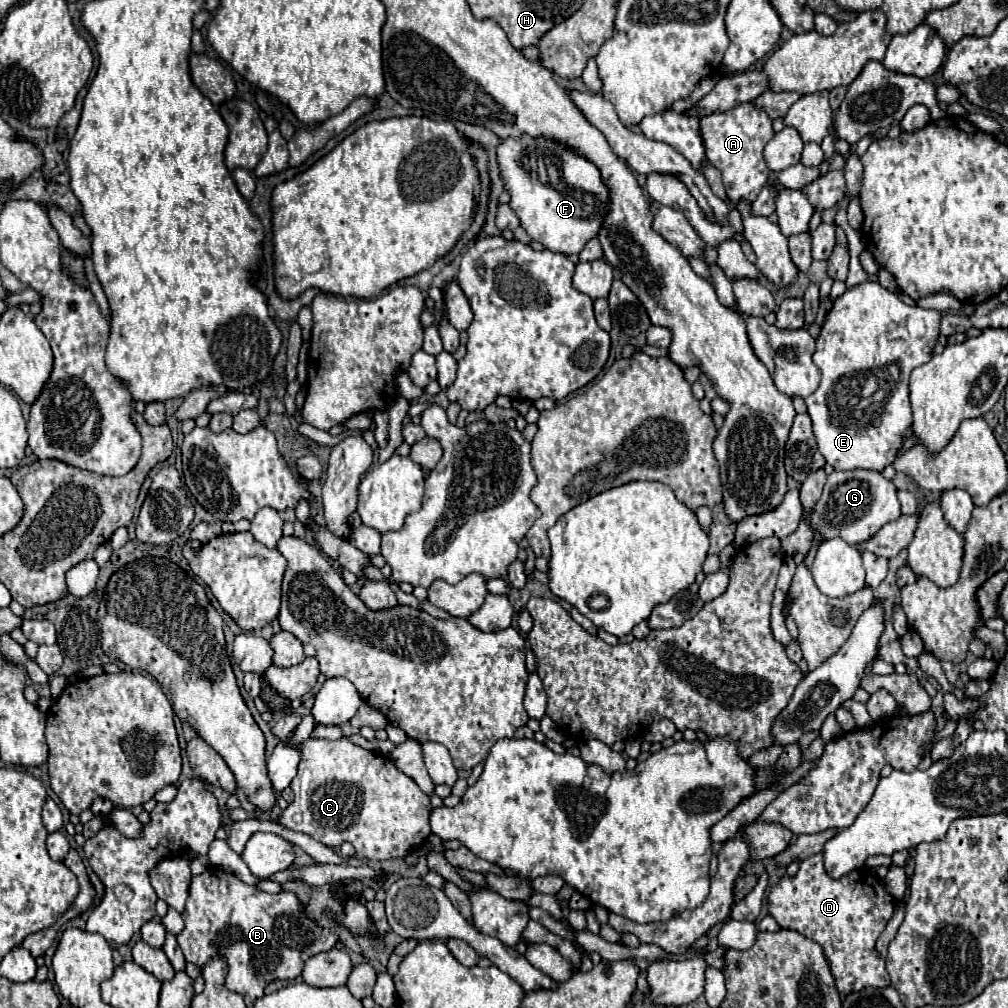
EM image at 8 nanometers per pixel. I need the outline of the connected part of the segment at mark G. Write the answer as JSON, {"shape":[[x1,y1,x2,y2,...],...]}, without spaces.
{"shape":[[852,470,852,472,832,472,824,484,824,492,816,506,808,512,804,510,800,526,790,536,782,538,782,548,790,554,796,564,804,560,804,556,814,546,814,534,820,532,822,542,832,538,842,538,850,546,860,546,870,540,884,524,900,518,900,502,896,498,896,486,886,480,880,472,872,470]]}

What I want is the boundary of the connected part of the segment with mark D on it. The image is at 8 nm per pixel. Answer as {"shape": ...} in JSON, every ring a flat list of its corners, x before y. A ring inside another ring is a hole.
{"shape":[[822,854,802,860,798,874,794,878,784,876,768,896,768,912,782,928,796,930,824,948,836,988,844,996,866,986,890,986,884,960,876,956,874,944,892,918,894,908,896,900,888,894,872,870,860,868,848,876,842,876,840,880,832,880,824,872]]}

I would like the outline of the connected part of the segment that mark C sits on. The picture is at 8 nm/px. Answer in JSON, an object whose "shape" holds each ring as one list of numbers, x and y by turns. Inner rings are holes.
{"shape":[[348,738,304,740,302,760,296,778,290,784,290,788,294,790,294,802,280,816,280,824,290,830,304,832,326,846,342,846,344,842,350,842,356,848,358,856,366,860,406,858,416,846,426,842,432,832,428,822,430,800,418,788,418,784,410,776,400,772,390,758,380,754,376,756,374,752,352,744]]}

